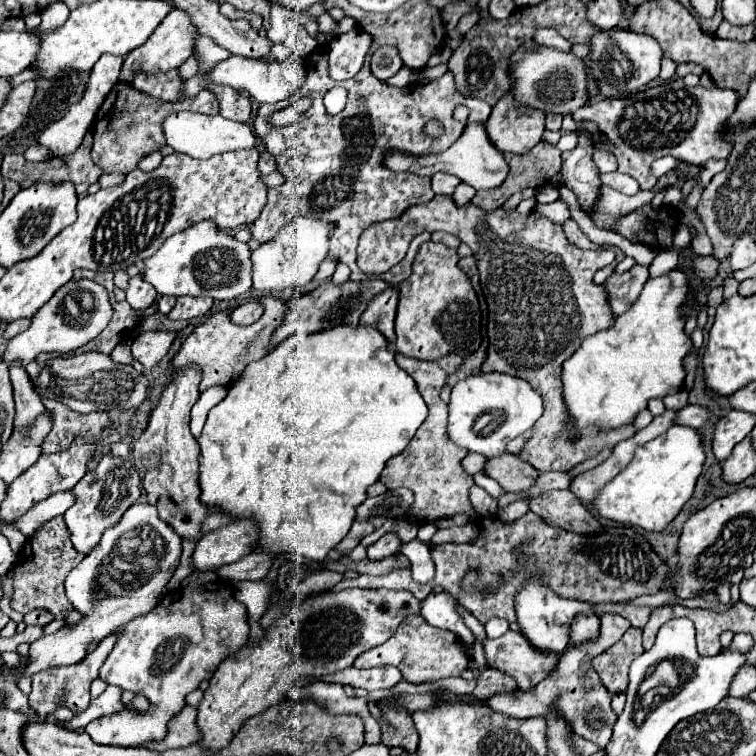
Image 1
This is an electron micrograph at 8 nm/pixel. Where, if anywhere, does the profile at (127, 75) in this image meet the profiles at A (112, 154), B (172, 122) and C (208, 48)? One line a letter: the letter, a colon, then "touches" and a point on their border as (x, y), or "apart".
A: touches (125, 82)
B: apart
C: touches (194, 43)

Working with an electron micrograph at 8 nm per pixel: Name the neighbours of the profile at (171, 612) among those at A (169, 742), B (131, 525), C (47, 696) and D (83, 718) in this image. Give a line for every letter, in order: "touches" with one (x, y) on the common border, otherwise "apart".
A: touches (166, 731)
B: touches (143, 614)
C: touches (108, 655)
D: touches (105, 715)

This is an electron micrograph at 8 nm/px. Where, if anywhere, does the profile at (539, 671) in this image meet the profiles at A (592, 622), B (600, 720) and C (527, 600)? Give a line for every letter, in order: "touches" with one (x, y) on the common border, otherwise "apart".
A: apart
B: touches (535, 685)
C: touches (537, 647)

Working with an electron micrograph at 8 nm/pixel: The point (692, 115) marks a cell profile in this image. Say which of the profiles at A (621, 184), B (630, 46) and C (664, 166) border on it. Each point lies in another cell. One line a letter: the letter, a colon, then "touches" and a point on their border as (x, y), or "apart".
A: touches (630, 176)
B: touches (620, 96)
C: touches (659, 158)

